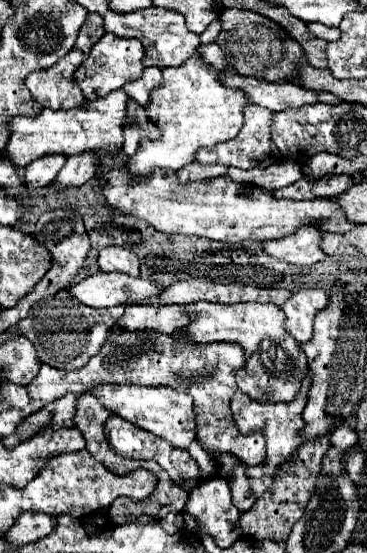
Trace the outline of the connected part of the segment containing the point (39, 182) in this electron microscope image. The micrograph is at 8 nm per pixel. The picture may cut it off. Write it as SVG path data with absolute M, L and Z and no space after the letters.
M62 153L34 159L26 167L26 183L30 187L42 187L42 185L52 183L54 177L58 175L58 171L64 167L64 163L66 163L66 155L62 155Z

